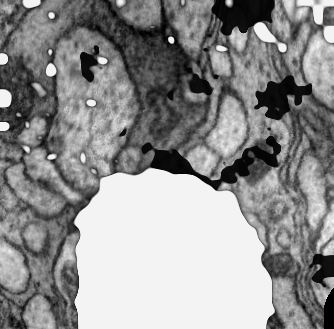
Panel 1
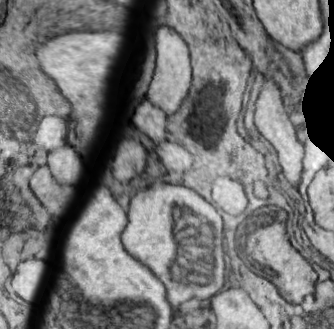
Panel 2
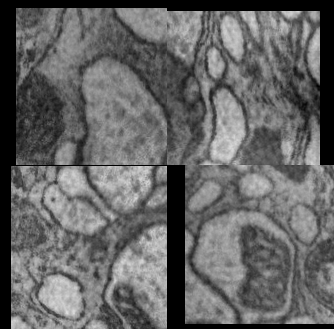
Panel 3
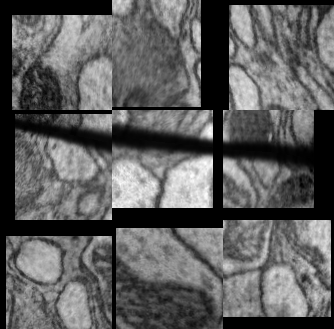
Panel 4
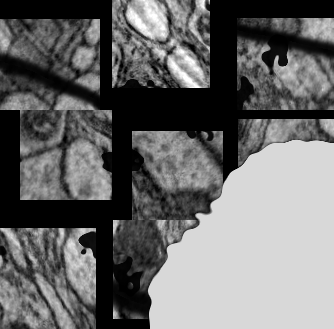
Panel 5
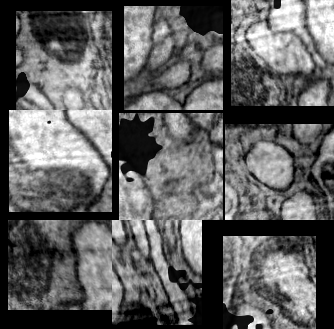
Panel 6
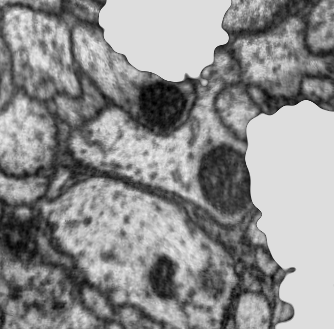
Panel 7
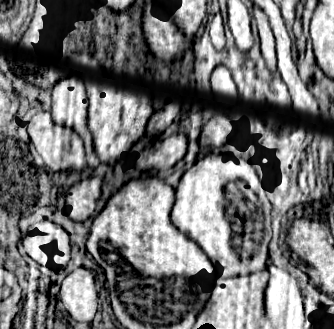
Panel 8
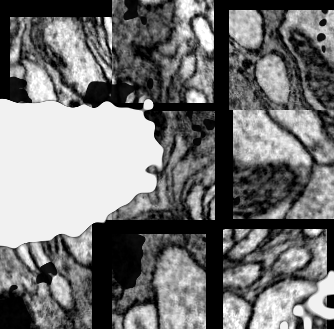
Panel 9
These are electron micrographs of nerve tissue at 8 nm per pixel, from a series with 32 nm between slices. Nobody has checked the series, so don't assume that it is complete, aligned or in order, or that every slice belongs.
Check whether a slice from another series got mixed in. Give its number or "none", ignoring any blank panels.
7

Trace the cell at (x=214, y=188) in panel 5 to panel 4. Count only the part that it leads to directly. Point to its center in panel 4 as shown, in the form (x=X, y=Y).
(x=160, y=290)

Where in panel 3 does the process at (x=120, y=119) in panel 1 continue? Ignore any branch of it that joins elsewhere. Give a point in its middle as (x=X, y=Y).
(x=128, y=134)

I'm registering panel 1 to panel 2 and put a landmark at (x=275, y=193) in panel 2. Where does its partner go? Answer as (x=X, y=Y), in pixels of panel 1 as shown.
(x=292, y=244)

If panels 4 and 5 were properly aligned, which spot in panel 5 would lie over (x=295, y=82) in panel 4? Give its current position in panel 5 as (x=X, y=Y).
(x=41, y=300)

